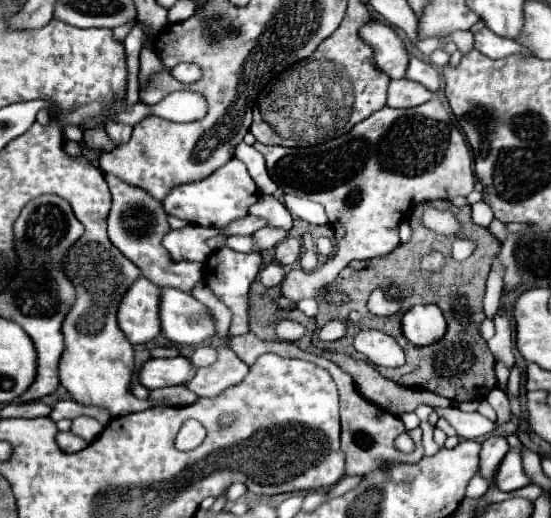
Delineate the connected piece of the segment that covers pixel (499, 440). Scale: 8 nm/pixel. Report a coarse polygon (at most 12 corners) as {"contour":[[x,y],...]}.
{"contour":[[505,437],[483,441],[479,473],[491,483],[509,451]]}

